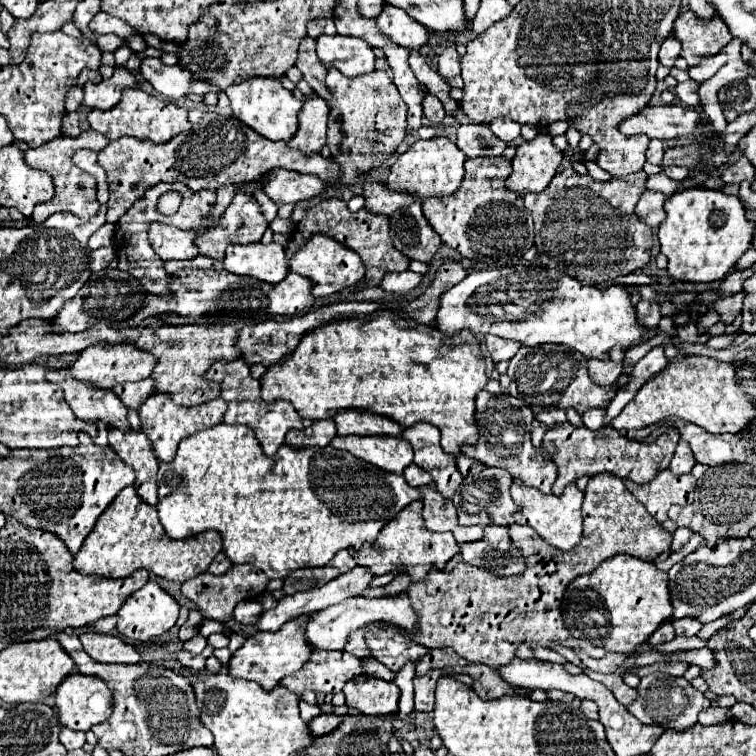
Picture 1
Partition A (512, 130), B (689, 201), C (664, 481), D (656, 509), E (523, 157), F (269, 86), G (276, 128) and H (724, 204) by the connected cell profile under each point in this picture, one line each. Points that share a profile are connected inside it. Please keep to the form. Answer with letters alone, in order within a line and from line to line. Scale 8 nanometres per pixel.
A
B H
C D
E
F G

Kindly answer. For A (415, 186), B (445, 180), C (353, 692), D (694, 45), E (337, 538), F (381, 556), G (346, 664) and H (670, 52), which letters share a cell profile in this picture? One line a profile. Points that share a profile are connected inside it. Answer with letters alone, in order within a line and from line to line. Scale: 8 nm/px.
A B
C
D
E
F
G
H

